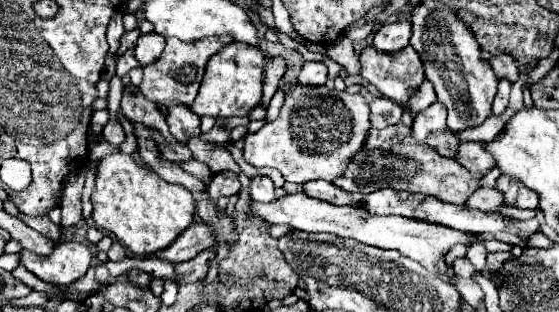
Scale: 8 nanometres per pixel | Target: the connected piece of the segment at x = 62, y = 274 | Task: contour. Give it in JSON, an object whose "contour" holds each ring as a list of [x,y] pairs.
{"contour":[[[59,243],[49,257],[39,257],[29,251],[21,251],[21,265],[35,277],[59,287],[67,287],[81,279],[89,265],[93,263],[93,253],[83,243]]]}

